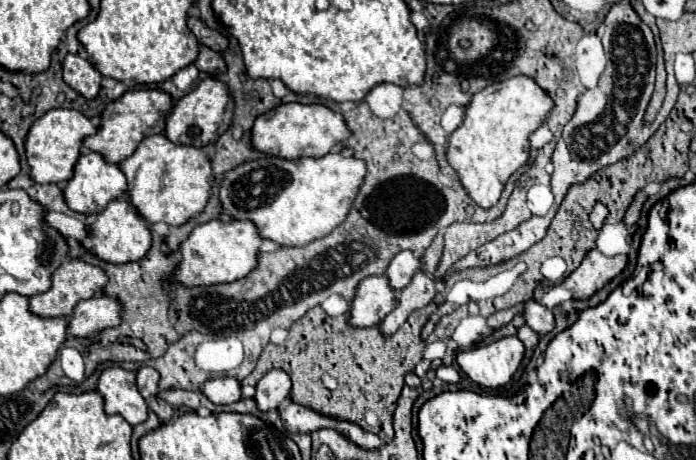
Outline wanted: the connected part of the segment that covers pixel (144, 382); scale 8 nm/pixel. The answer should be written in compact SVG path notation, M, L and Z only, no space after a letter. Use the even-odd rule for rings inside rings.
M142 366L138 370L138 390L144 398L152 398L156 396L160 390L158 390L158 382L160 382L160 374L150 368L150 366Z

